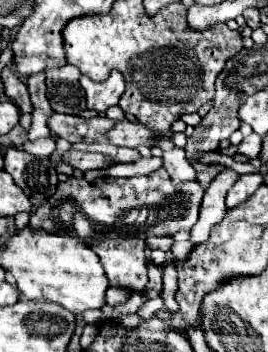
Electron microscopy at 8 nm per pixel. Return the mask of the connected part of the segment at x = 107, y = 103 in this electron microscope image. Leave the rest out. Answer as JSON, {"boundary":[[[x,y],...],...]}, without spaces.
{"boundary":[[[113,71],[107,81],[93,83],[89,77],[81,77],[81,87],[87,95],[87,109],[93,109],[97,113],[105,113],[111,105],[117,105],[123,91],[125,81],[119,71]]]}

